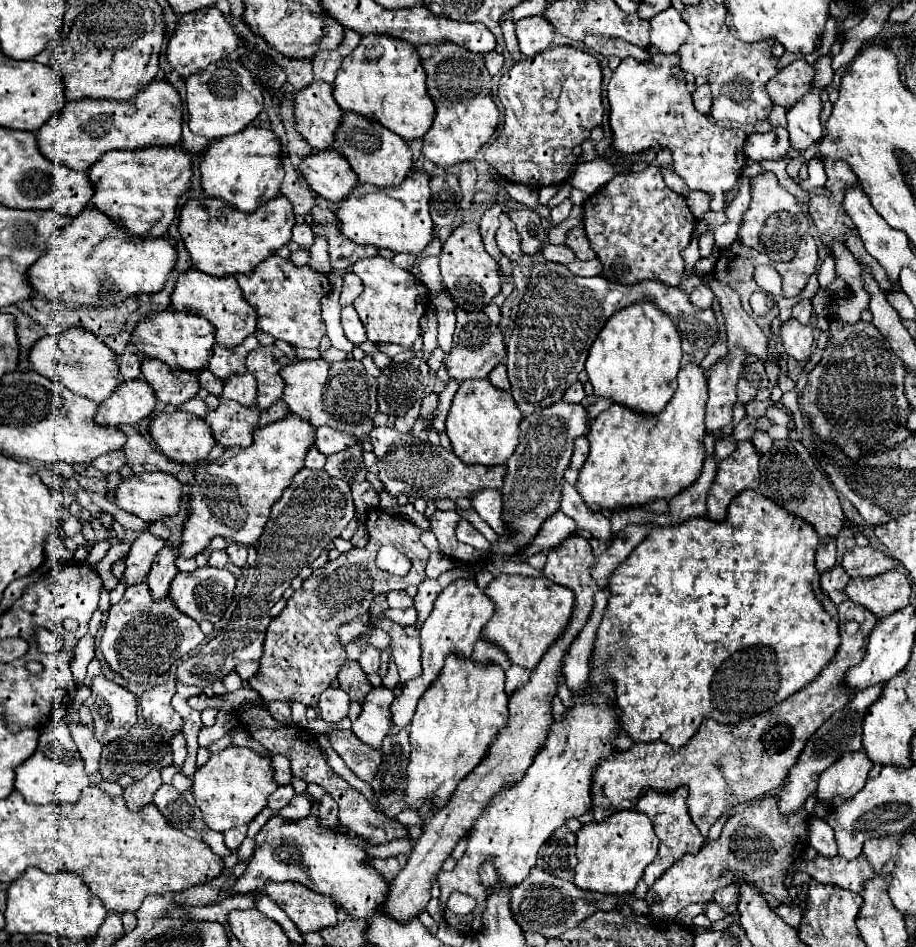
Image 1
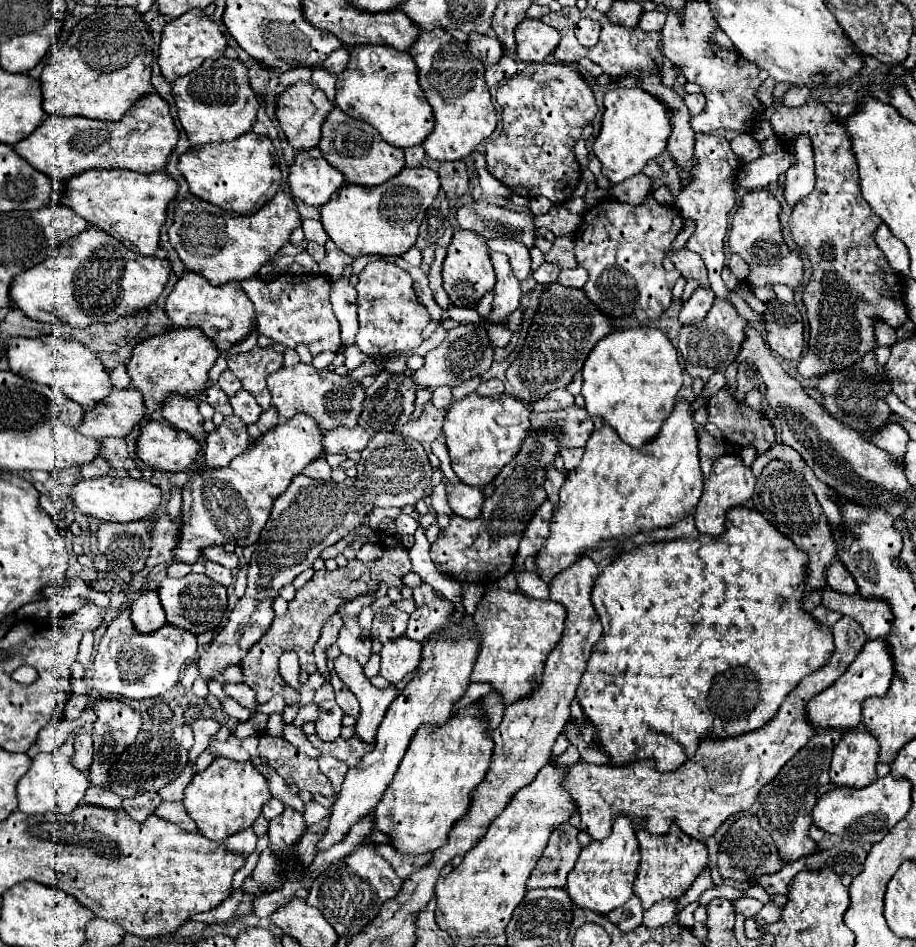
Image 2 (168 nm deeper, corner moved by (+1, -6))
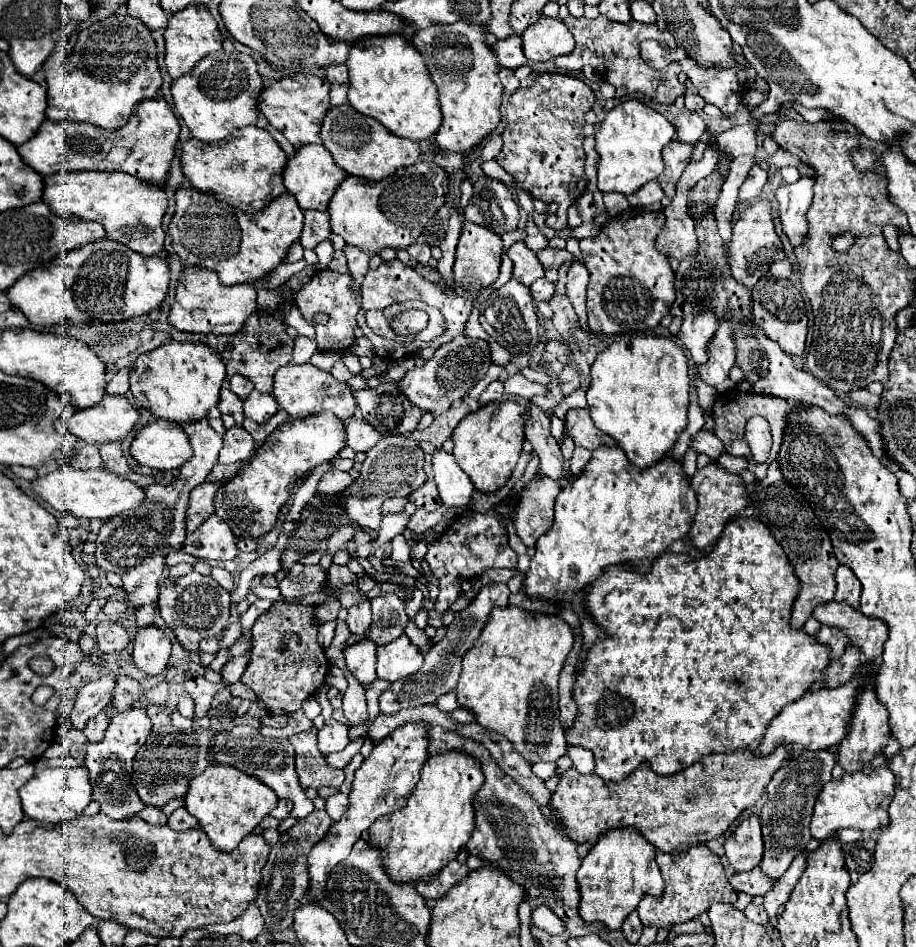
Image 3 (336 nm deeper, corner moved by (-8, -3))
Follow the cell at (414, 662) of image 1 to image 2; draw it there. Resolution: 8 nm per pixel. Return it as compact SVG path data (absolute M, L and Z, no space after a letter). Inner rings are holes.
M398 637L384 643L380 651L380 675L390 683L402 681L410 671L420 663L422 643L416 643L408 637Z

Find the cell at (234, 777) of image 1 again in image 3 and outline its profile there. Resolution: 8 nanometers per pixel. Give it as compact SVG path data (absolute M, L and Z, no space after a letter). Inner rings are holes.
M211 764L189 784L185 808L199 820L201 828L211 838L211 844L217 850L229 852L259 826L273 806L277 806L277 800L277 794L259 778L251 778L247 772L227 764Z

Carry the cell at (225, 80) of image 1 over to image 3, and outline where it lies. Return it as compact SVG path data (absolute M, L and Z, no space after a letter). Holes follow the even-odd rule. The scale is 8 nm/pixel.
M213 52L193 70L183 74L181 78L173 80L171 94L175 100L175 110L185 120L191 136L201 142L219 142L231 134L231 130L245 128L257 124L259 118L259 96L263 90L261 76L257 72L257 62L241 54L233 52Z

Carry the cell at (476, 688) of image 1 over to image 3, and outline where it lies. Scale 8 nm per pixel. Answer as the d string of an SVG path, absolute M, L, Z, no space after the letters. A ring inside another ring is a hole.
M447 750L427 758L421 768L421 778L405 806L393 814L381 816L369 828L369 842L389 852L385 870L395 882L413 884L415 880L429 880L465 848L469 834L475 828L473 798L483 782L481 762L461 750Z

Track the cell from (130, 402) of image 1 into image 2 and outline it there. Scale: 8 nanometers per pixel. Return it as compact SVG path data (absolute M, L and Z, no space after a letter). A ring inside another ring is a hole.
M116 389L84 413L80 433L92 439L128 437L144 417L144 401L136 389Z

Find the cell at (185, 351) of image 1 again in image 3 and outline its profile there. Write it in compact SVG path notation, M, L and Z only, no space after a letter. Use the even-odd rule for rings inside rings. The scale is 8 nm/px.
M169 342L151 352L141 354L135 360L133 372L131 372L131 394L139 402L141 408L147 408L149 412L157 414L163 420L173 420L173 422L181 424L181 422L203 418L203 416L207 416L209 408L217 406L219 390L221 390L225 378L227 378L225 362L223 362L221 354L215 348L211 348L209 344L205 344L205 342Z

